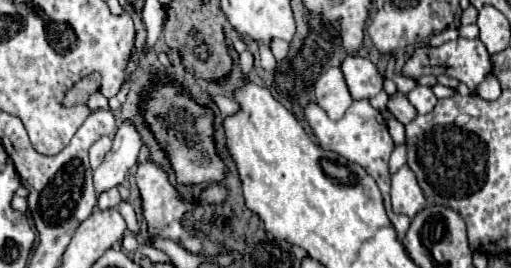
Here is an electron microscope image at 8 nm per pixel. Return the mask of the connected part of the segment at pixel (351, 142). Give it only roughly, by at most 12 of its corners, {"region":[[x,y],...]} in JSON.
{"region":[[314,101],[304,117],[324,151],[362,165],[404,239],[408,215],[390,207],[388,159],[396,145],[382,113],[354,101],[328,119]]}

